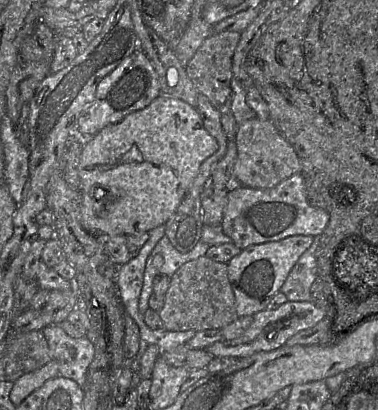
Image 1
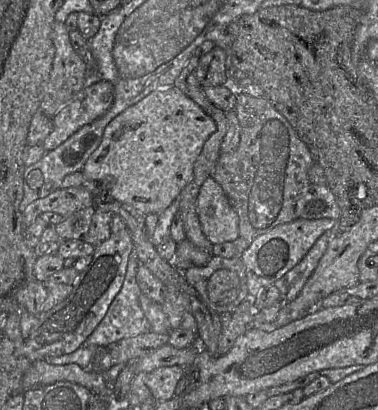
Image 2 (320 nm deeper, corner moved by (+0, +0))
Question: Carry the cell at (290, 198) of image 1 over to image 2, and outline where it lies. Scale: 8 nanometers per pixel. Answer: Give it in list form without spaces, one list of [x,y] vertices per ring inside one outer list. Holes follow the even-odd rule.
[[[312,184],[307,192],[296,202],[296,219],[330,218],[337,221],[340,217],[341,210],[333,192],[327,185]]]

